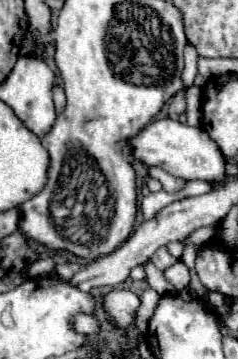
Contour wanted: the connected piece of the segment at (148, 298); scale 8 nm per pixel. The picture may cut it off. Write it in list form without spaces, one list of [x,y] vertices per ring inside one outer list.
[[[147,288],[141,296],[141,306],[139,306],[139,312],[135,318],[135,328],[139,330],[139,336],[143,336],[147,332],[147,322],[151,320],[151,314],[153,314],[157,302],[159,302],[159,294],[155,290]]]

